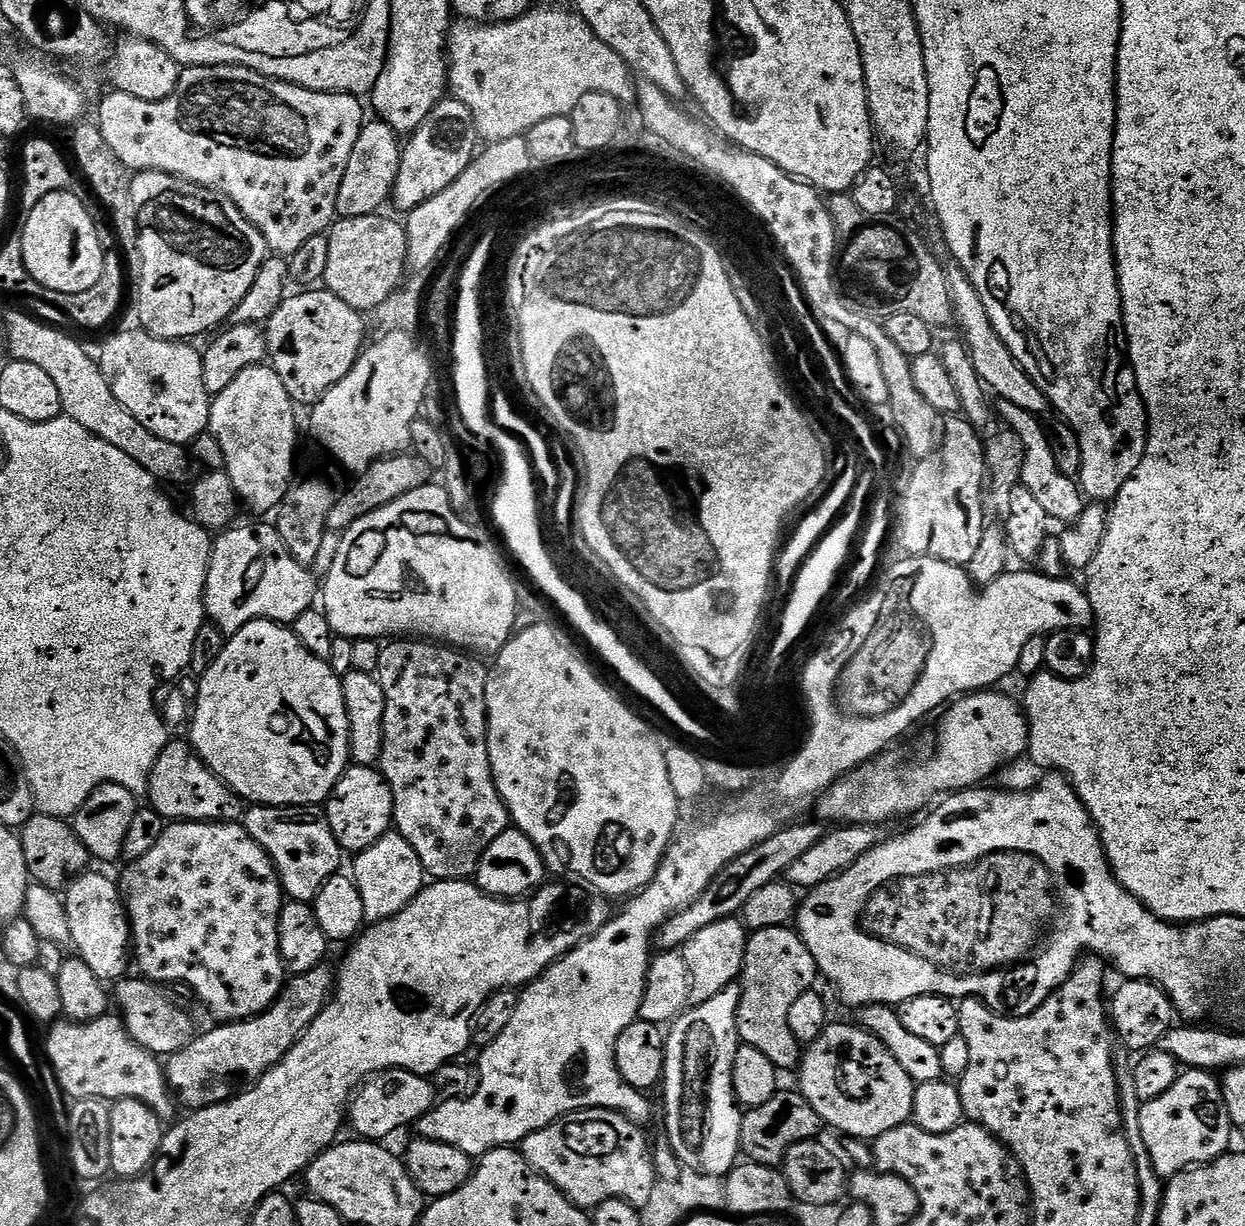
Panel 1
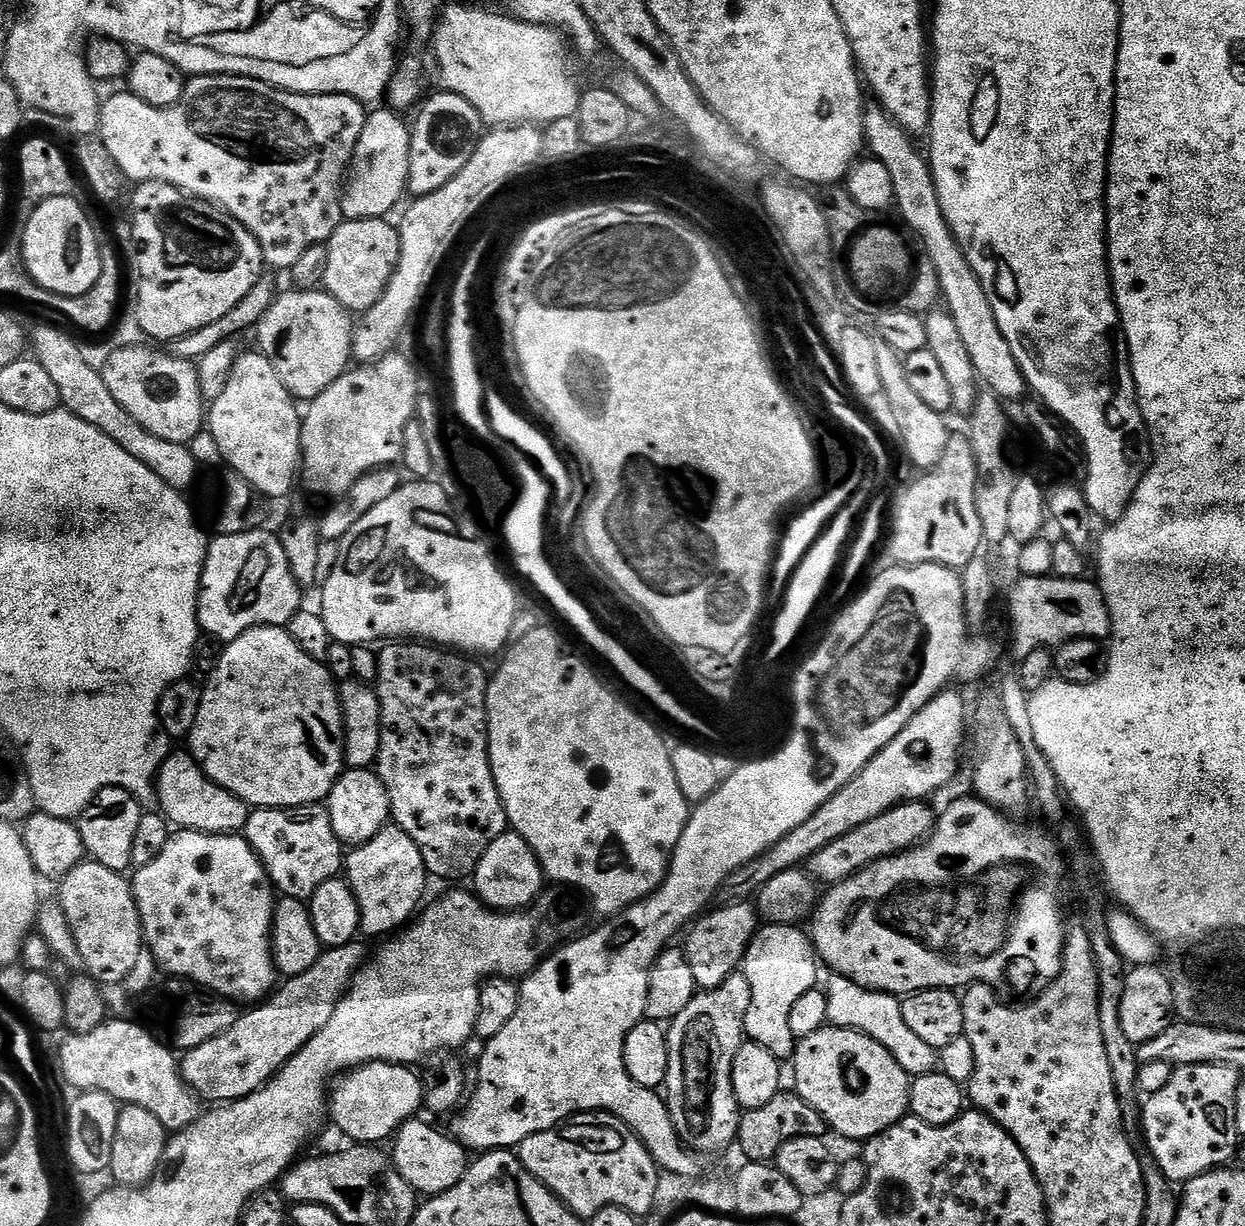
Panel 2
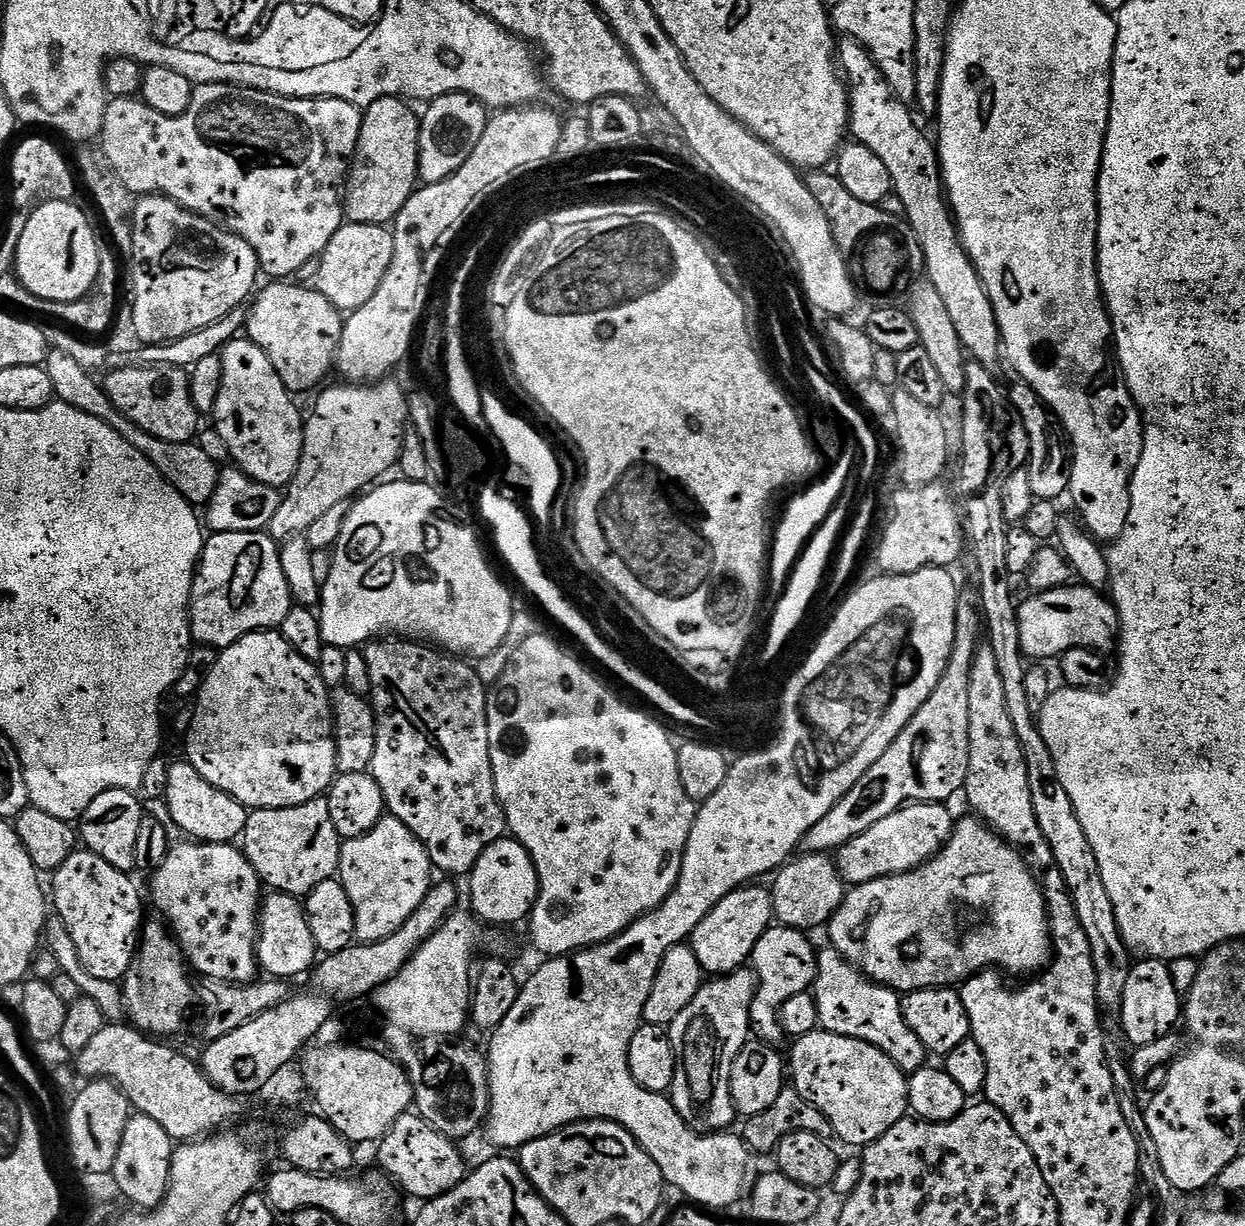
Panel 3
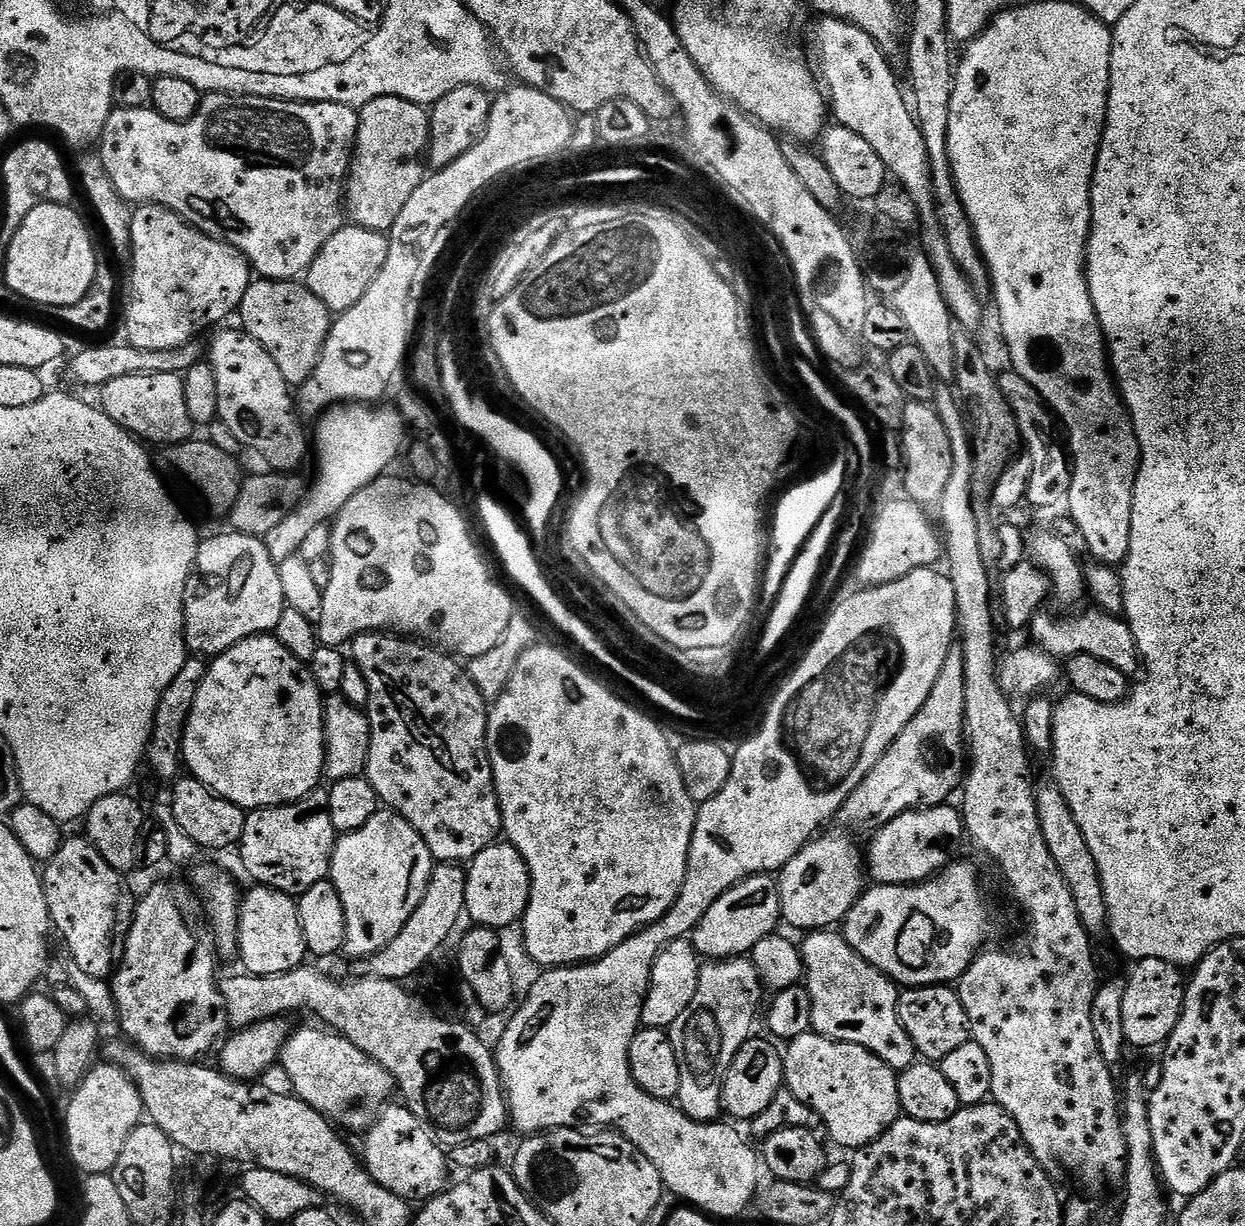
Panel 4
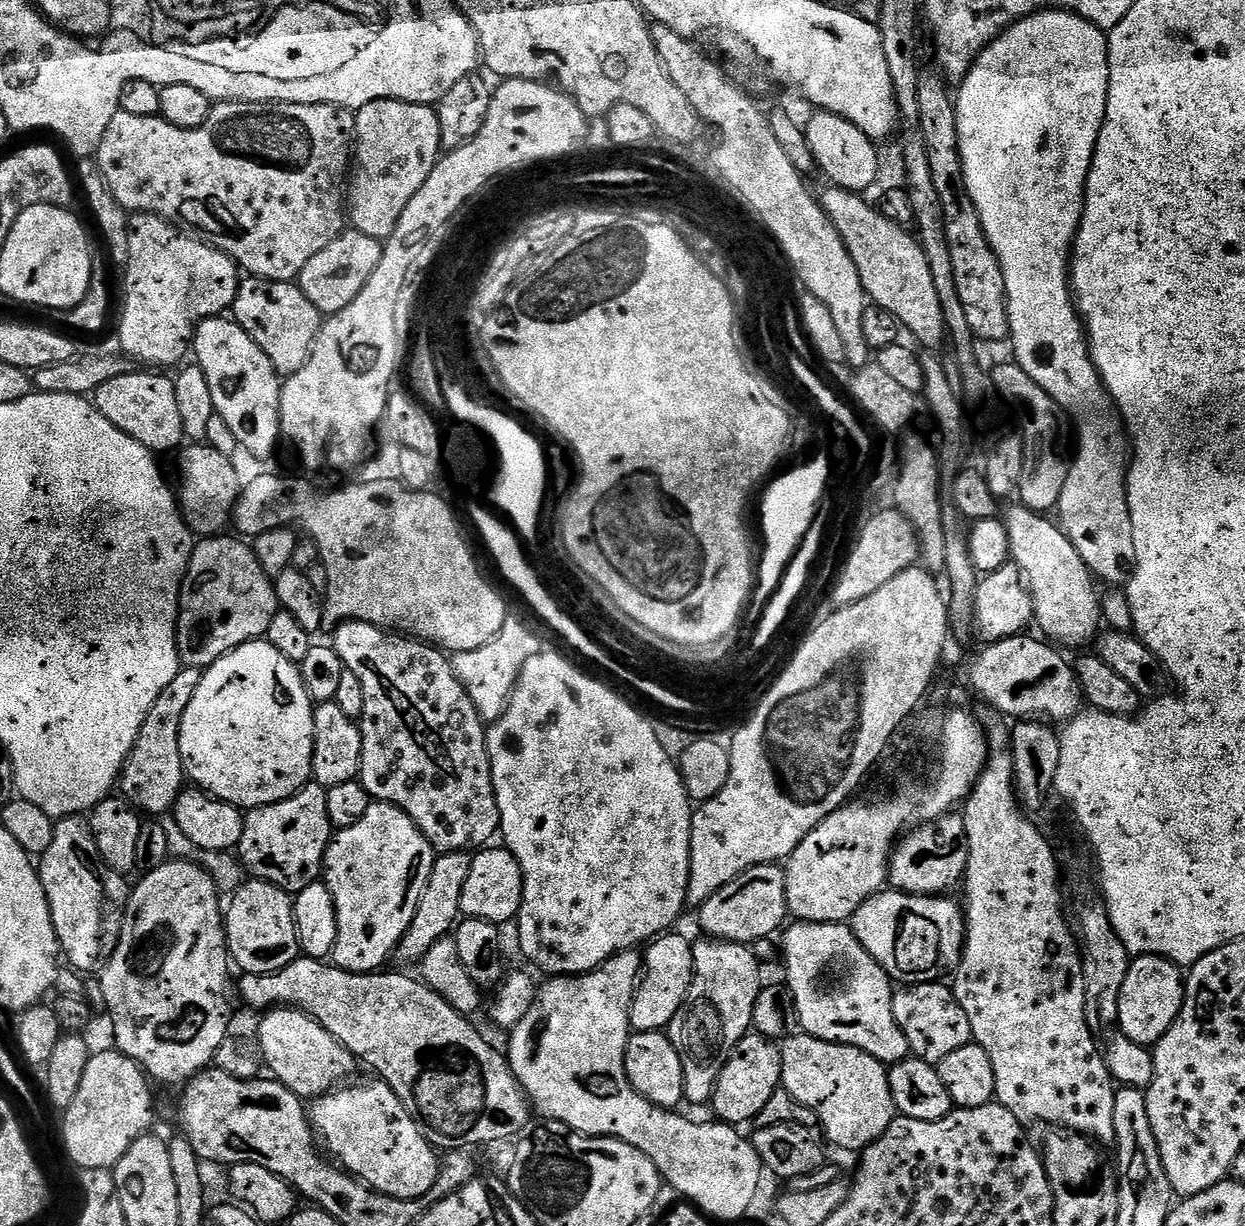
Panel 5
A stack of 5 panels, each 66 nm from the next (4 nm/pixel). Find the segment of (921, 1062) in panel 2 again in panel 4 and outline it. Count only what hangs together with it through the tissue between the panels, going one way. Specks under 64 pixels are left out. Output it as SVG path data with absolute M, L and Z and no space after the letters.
M812 930L805 936L808 937L802 941L803 979L810 998L811 1031L870 1050L897 1074L917 1063L916 1047L898 1014L897 985L859 956L839 931Z

